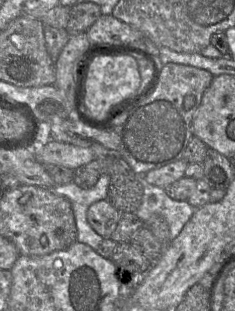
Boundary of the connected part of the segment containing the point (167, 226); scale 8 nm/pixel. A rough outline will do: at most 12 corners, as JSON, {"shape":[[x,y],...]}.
{"shape":[[142,176],[134,214],[165,247],[195,208]]}

